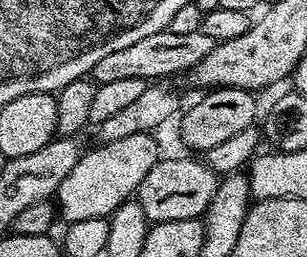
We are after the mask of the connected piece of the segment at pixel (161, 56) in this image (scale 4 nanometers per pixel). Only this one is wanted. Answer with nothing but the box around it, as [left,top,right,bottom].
[90,28,216,85]

